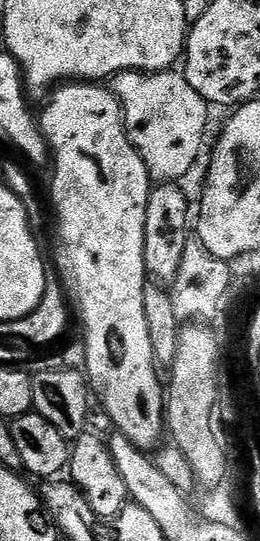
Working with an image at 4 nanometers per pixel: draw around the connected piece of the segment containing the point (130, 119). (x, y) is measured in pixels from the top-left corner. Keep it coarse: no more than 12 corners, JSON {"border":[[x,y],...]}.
{"border":[[178,70],[113,90],[147,172],[171,185],[203,151],[209,104]]}

